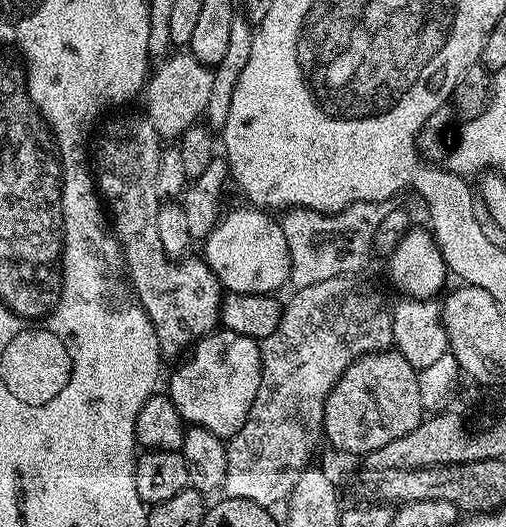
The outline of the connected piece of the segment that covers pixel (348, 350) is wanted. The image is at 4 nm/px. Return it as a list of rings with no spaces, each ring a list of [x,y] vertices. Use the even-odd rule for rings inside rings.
[[[346,273],[339,277],[330,277],[327,281],[319,281],[319,285],[307,285],[296,288],[293,296],[284,304],[281,320],[278,328],[270,336],[260,340],[261,345],[261,376],[259,377],[259,393],[255,393],[255,401],[251,401],[251,413],[247,413],[247,421],[243,421],[243,429],[235,433],[227,441],[225,452],[227,453],[227,477],[223,488],[224,494],[231,499],[246,499],[264,507],[272,508],[273,503],[284,504],[289,498],[291,489],[295,489],[295,481],[310,466],[313,450],[323,439],[323,417],[325,416],[325,402],[329,396],[329,390],[339,381],[342,373],[359,357],[370,355],[376,351],[388,351],[393,347],[393,307],[375,288],[361,279],[353,279],[352,274]]]

